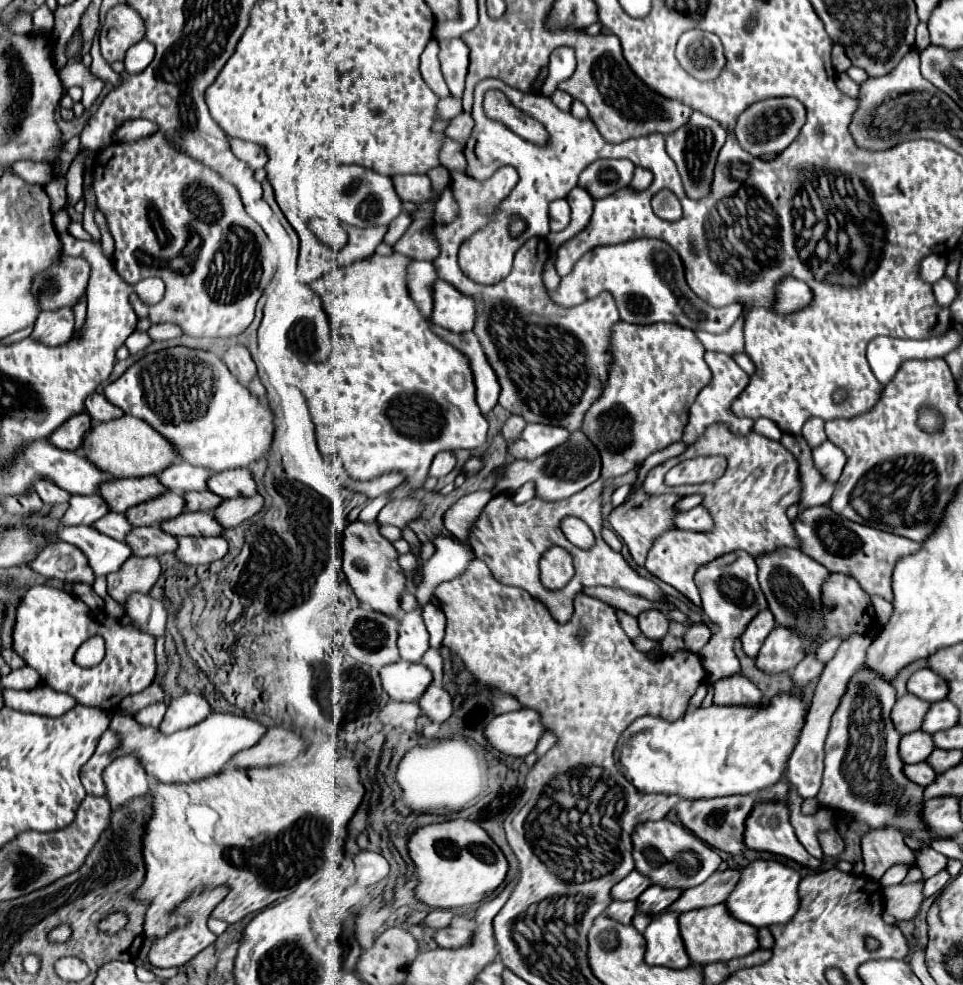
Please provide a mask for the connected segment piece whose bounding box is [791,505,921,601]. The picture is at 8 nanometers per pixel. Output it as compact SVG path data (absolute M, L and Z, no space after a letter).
M829 505L809 507L809 509L799 511L797 519L791 521L791 525L797 533L799 549L803 553L813 557L821 565L825 565L829 571L837 571L837 573L843 571L843 573L849 573L849 575L857 577L857 581L861 581L861 587L869 595L879 595L887 601L893 601L891 575L893 575L895 563L901 557L911 555L921 547L919 543L909 541L905 537L885 533L885 531L849 521L845 517L839 517L839 515L833 513L833 509Z

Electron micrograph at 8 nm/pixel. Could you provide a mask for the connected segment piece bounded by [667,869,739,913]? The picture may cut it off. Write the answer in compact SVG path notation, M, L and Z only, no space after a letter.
M727 869L723 873L717 871L707 881L703 881L701 885L693 887L693 889L685 889L679 895L679 899L667 911L685 913L685 911L723 903L725 897L731 893L733 883L737 883L737 877L739 877L739 871L731 871L731 869Z

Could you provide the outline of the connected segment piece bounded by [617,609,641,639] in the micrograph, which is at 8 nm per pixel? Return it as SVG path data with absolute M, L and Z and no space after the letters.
M617 609L617 617L619 617L619 623L621 623L623 631L629 635L629 639L635 639L641 633L639 627L637 627L637 619L633 615L625 613L623 609Z

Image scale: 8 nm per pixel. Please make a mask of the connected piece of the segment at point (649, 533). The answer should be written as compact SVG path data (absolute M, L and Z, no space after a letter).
M633 485L629 495L625 497L625 501L621 505L617 505L611 513L609 513L609 523L613 527L613 531L627 543L631 557L635 559L637 565L645 565L645 555L649 551L649 545L653 541L653 537L661 535L667 529L675 527L675 517L679 515L677 503L681 501L679 495L675 493L665 493L665 495L649 495L643 485Z

